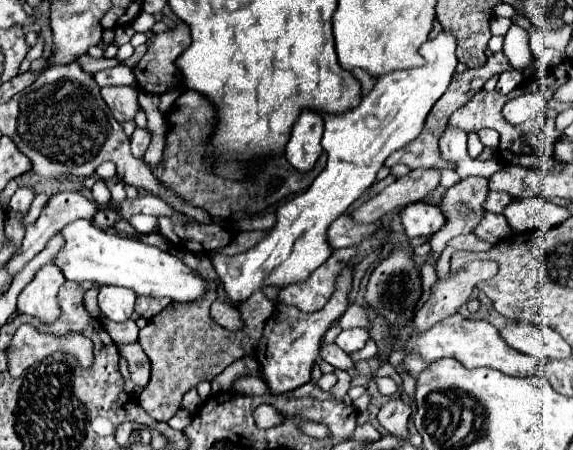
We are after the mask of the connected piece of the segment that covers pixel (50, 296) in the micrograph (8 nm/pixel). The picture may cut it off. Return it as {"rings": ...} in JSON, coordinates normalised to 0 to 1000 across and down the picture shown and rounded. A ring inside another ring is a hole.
{"rings":[[[79,589],[72,602],[58,616],[58,624],[33,651],[30,682],[33,696],[47,696],[65,704],[72,718],[92,718],[106,687],[99,673],[99,647],[113,629],[113,616],[106,598],[96,589]]]}

